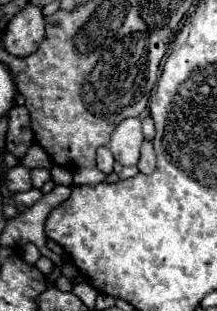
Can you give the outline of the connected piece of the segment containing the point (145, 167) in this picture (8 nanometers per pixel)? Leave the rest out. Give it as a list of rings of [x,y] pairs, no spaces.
[[[149,140],[143,142],[143,146],[141,146],[141,158],[139,158],[137,168],[143,174],[151,174],[155,170],[155,150],[153,150],[153,142],[149,142]]]

